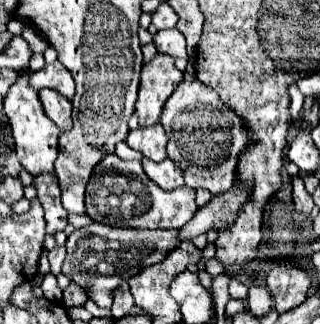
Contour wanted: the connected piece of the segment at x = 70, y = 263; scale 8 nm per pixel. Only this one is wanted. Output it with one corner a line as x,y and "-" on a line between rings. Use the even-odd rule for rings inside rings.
92,224
86,228
78,228
68,236
62,274
78,286
82,282
86,296
94,304
98,304
100,308
110,308
114,302
114,292
122,282
126,282
140,270
162,262
170,250
180,246
180,242
180,230
130,230

